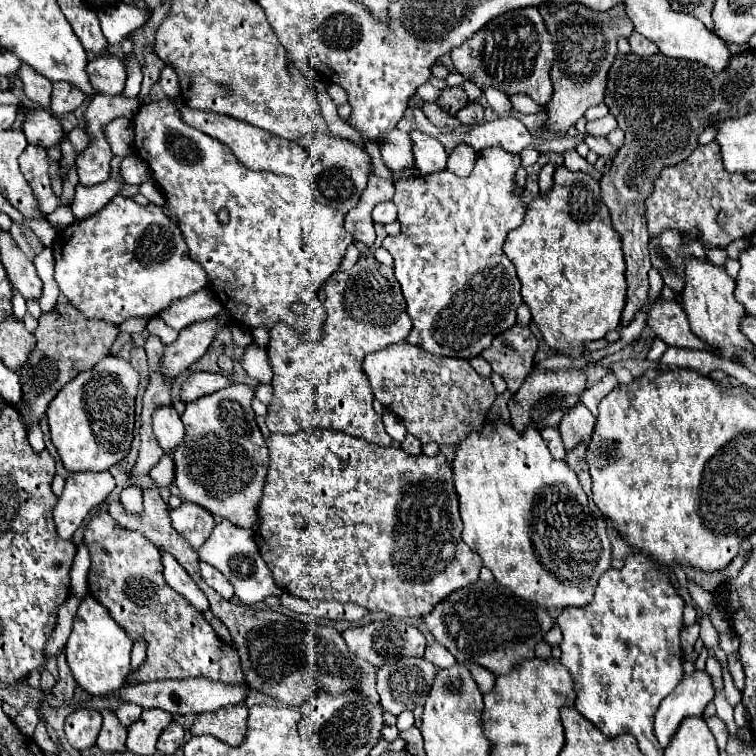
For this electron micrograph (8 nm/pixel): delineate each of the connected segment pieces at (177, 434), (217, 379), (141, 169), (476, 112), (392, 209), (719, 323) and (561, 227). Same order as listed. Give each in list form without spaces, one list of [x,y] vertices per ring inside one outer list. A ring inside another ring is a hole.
[[[161,407],[153,413],[153,433],[165,453],[173,453],[173,449],[183,443],[185,427],[173,407]]]
[[[195,371],[189,375],[189,379],[181,385],[181,401],[191,403],[197,397],[215,393],[229,385],[229,379],[219,373],[207,373],[207,371]]]
[[[135,155],[123,157],[121,175],[123,175],[123,183],[131,183],[131,185],[141,185],[143,181],[149,179],[147,167]]]
[[[467,103],[461,111],[455,113],[455,119],[459,119],[461,125],[479,125],[483,119],[483,107],[479,103]]]
[[[389,201],[389,203],[379,203],[375,209],[373,209],[373,221],[379,223],[379,225],[387,225],[387,223],[393,223],[397,219],[397,207]]]
[[[687,259],[685,263],[685,287],[681,291],[681,305],[689,317],[693,333],[709,343],[723,359],[733,361],[733,353],[739,349],[751,349],[753,345],[739,329],[743,307],[737,303],[735,295],[735,281],[727,275],[725,267],[713,267],[707,259]]]
[[[565,165],[557,167],[555,173],[553,173],[553,187],[545,193],[545,195],[539,195],[535,197],[529,205],[527,205],[527,213],[525,213],[525,219],[523,223],[513,229],[505,243],[503,243],[503,249],[505,249],[505,255],[511,259],[511,263],[515,265],[517,269],[517,275],[519,275],[519,281],[521,281],[521,295],[523,295],[523,301],[531,307],[531,315],[533,315],[533,321],[537,323],[543,339],[547,341],[547,345],[555,347],[557,351],[565,351],[569,353],[571,357],[579,357],[581,351],[583,351],[583,345],[585,341],[595,341],[595,339],[603,339],[607,331],[611,329],[617,329],[619,323],[621,323],[621,311],[625,307],[625,293],[627,293],[627,281],[625,281],[625,259],[623,259],[623,251],[621,251],[621,237],[617,235],[617,231],[613,229],[611,225],[611,215],[609,215],[609,209],[605,207],[605,203],[599,199],[599,181],[593,179],[591,175],[583,173],[583,171],[569,171]]]

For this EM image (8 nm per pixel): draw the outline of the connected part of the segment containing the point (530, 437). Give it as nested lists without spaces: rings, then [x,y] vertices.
[[[485,419],[481,431],[467,435],[457,445],[455,459],[453,459],[451,467],[453,467],[453,485],[455,485],[455,491],[457,491],[457,497],[459,497],[459,513],[461,513],[461,519],[463,519],[461,539],[481,557],[483,565],[495,575],[499,585],[509,587],[515,595],[521,595],[523,599],[539,603],[545,609],[563,609],[563,607],[569,607],[569,605],[583,607],[593,599],[599,577],[611,567],[611,543],[607,539],[607,525],[605,525],[605,519],[599,515],[599,533],[597,533],[597,517],[593,517],[589,513],[591,509],[589,509],[589,503],[587,503],[587,495],[577,481],[577,473],[565,461],[559,461],[551,455],[545,441],[541,439],[539,429],[527,427],[523,433],[519,433],[511,427],[511,423],[505,423],[503,419],[495,419],[495,421]]]

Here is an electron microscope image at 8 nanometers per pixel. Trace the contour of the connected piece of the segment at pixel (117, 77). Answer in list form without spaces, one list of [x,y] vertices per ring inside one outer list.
[[[111,53],[97,55],[93,61],[89,61],[87,73],[91,77],[93,87],[99,93],[119,95],[125,87],[125,79],[127,79],[125,61],[119,59],[117,55],[111,55]]]

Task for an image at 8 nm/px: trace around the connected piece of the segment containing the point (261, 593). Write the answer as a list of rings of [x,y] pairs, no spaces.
[[[221,521],[213,527],[211,537],[205,541],[205,545],[201,545],[201,549],[197,553],[199,553],[201,561],[213,565],[215,569],[219,569],[229,579],[229,583],[235,589],[235,595],[245,605],[255,605],[269,595],[283,595],[285,593],[285,591],[281,591],[281,587],[277,587],[277,583],[271,577],[269,567],[265,565],[263,557],[259,555],[251,529],[243,529],[243,527],[237,527],[229,521]]]

